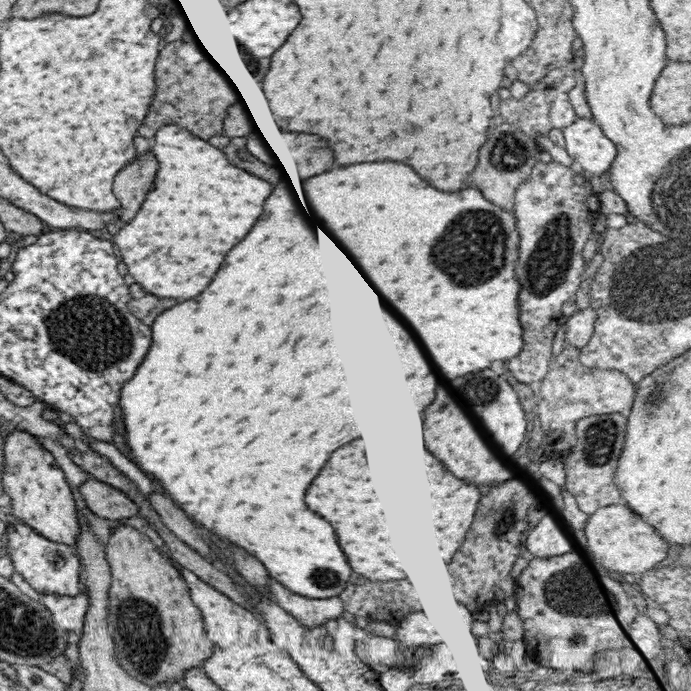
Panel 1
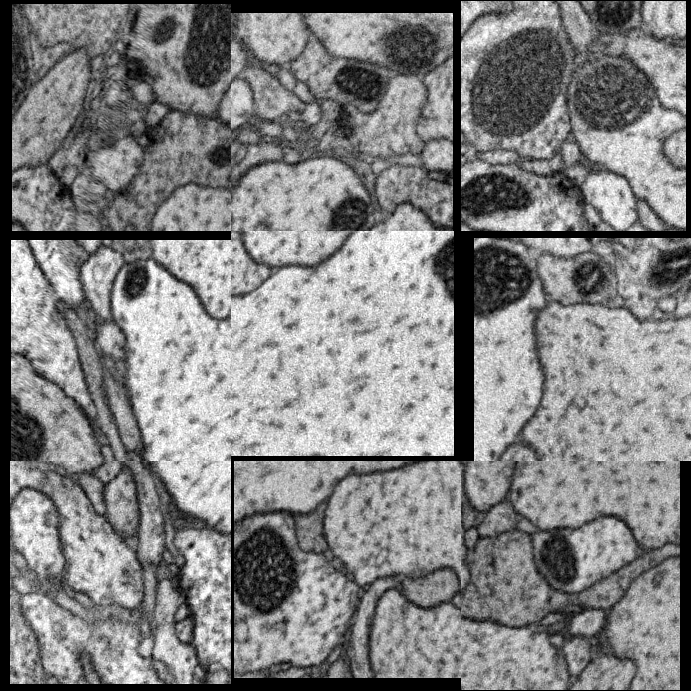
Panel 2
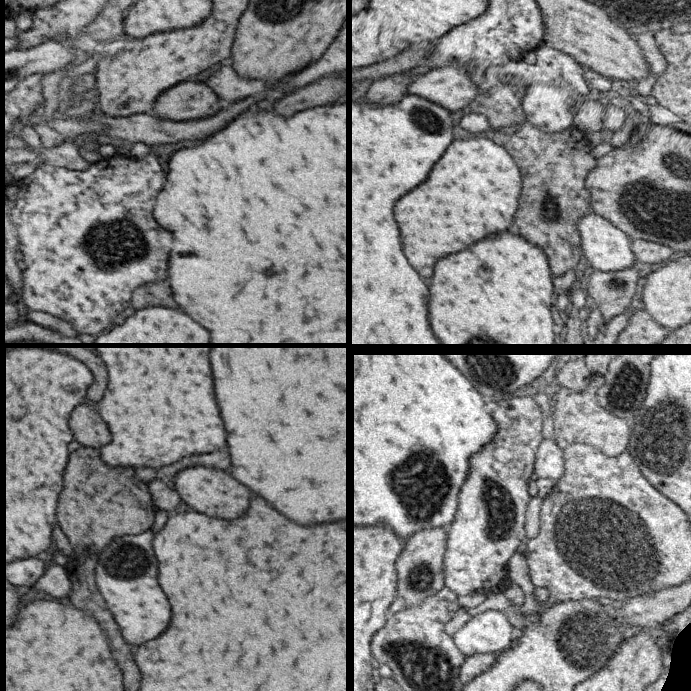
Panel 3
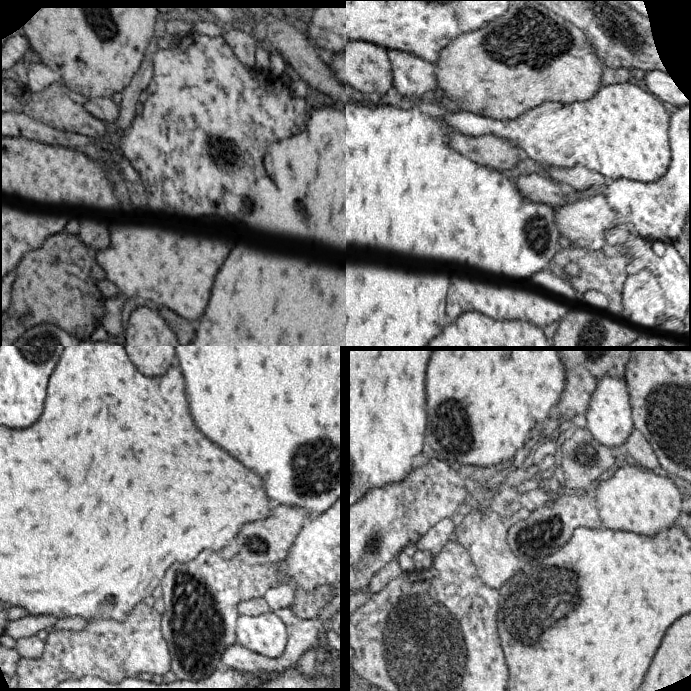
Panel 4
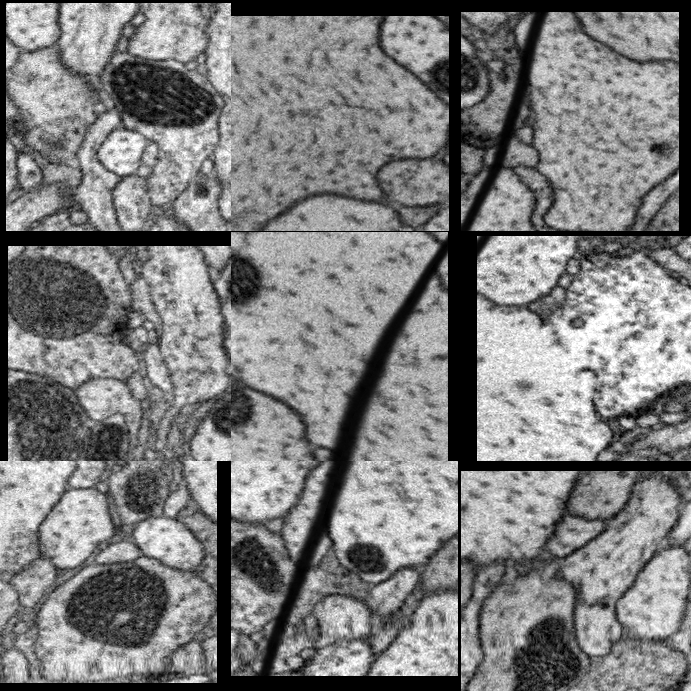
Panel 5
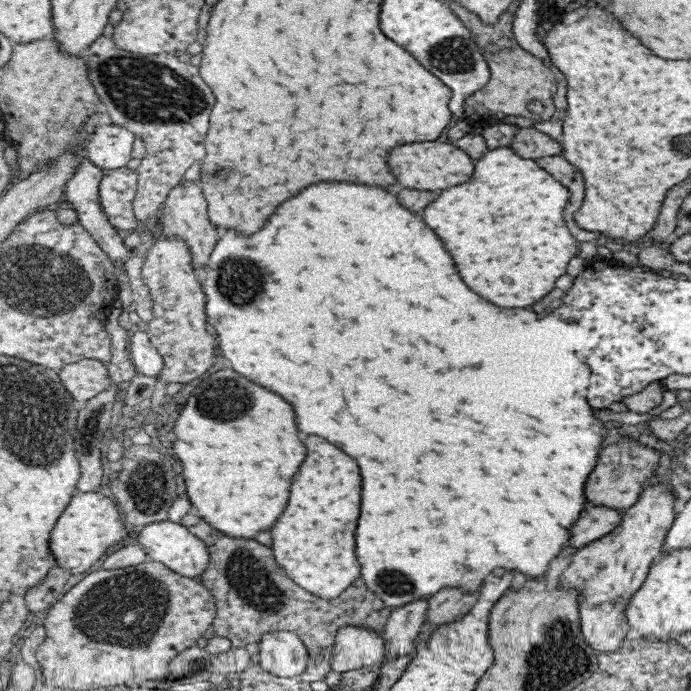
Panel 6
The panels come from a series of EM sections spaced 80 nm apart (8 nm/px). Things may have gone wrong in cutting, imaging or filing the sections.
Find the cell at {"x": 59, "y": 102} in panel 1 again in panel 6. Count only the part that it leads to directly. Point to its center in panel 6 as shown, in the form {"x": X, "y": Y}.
{"x": 627, "y": 108}

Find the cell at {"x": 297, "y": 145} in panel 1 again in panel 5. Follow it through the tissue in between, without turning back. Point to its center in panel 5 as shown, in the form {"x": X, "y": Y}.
{"x": 411, "y": 182}

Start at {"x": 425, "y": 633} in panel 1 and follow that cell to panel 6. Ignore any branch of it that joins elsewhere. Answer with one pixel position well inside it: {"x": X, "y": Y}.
{"x": 283, "y": 653}

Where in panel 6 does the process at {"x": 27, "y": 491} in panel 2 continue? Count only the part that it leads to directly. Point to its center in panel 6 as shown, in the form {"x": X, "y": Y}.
{"x": 669, "y": 603}

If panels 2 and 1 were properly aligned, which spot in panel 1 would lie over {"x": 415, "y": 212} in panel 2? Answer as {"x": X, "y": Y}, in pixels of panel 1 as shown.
{"x": 511, "y": 334}

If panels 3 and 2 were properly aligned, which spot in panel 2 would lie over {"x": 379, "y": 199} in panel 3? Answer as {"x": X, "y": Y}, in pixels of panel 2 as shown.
{"x": 211, "y": 335}

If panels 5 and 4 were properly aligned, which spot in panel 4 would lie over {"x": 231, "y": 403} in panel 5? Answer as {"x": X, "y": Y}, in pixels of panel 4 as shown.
{"x": 449, "y": 417}

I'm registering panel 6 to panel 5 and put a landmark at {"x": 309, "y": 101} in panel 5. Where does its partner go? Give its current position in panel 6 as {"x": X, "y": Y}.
{"x": 315, "y": 84}

